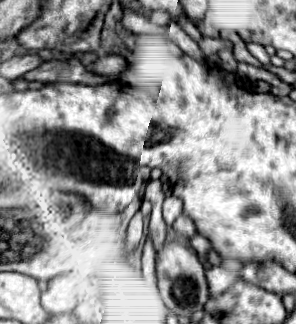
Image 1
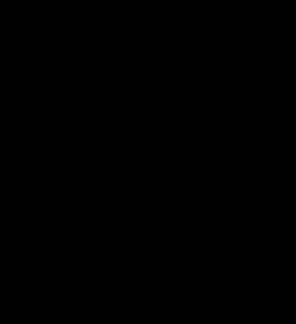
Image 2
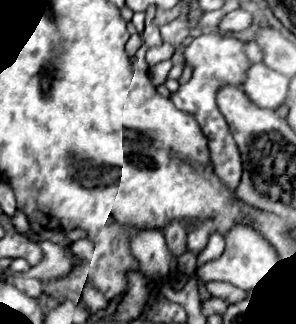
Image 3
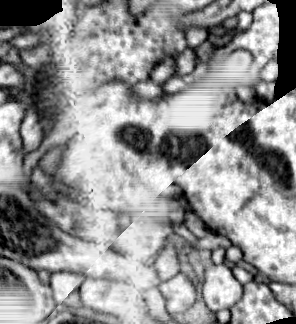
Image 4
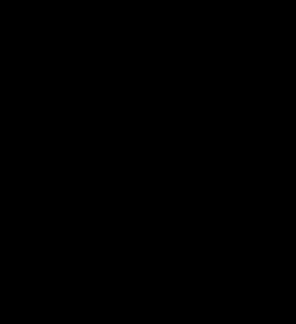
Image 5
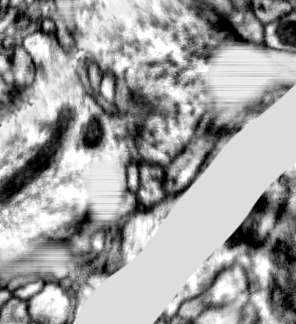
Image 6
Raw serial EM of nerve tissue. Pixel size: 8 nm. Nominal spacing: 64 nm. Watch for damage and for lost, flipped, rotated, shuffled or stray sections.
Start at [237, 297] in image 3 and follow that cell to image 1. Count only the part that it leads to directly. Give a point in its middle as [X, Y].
[17, 66]

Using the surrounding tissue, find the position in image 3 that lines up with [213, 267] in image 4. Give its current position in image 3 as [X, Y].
[163, 0]

